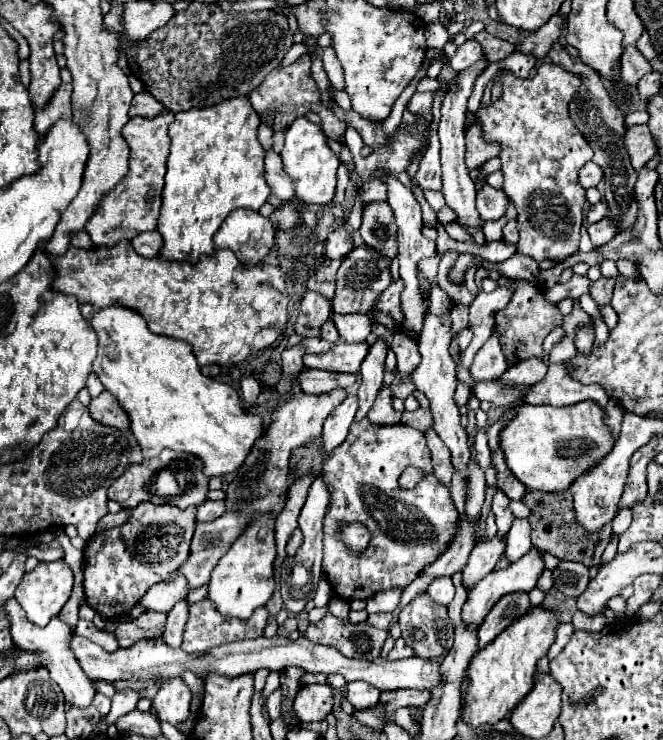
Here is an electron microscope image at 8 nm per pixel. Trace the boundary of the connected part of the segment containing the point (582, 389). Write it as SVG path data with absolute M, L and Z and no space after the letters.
M550 364L548 374L536 382L532 392L524 396L530 404L550 404L550 406L572 406L580 400L594 400L598 406L608 404L608 394L598 384L580 384L572 378L572 364Z

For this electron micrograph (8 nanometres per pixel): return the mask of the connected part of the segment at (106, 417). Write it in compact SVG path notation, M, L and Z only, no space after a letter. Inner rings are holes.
M104 390L100 396L92 398L92 402L88 404L88 410L90 410L90 416L104 426L112 426L112 428L120 428L120 430L128 428L128 416L124 414L120 404L108 390Z

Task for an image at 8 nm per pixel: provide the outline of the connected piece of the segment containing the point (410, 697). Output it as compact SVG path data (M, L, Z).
M396 690L396 692L384 692L380 696L382 702L388 702L388 708L400 708L400 706L424 706L430 700L430 690Z

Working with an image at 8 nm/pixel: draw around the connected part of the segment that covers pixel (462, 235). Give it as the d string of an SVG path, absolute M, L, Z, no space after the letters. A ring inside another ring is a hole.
M456 223L448 224L445 226L445 230L448 235L455 240L470 243L475 242L474 238Z

